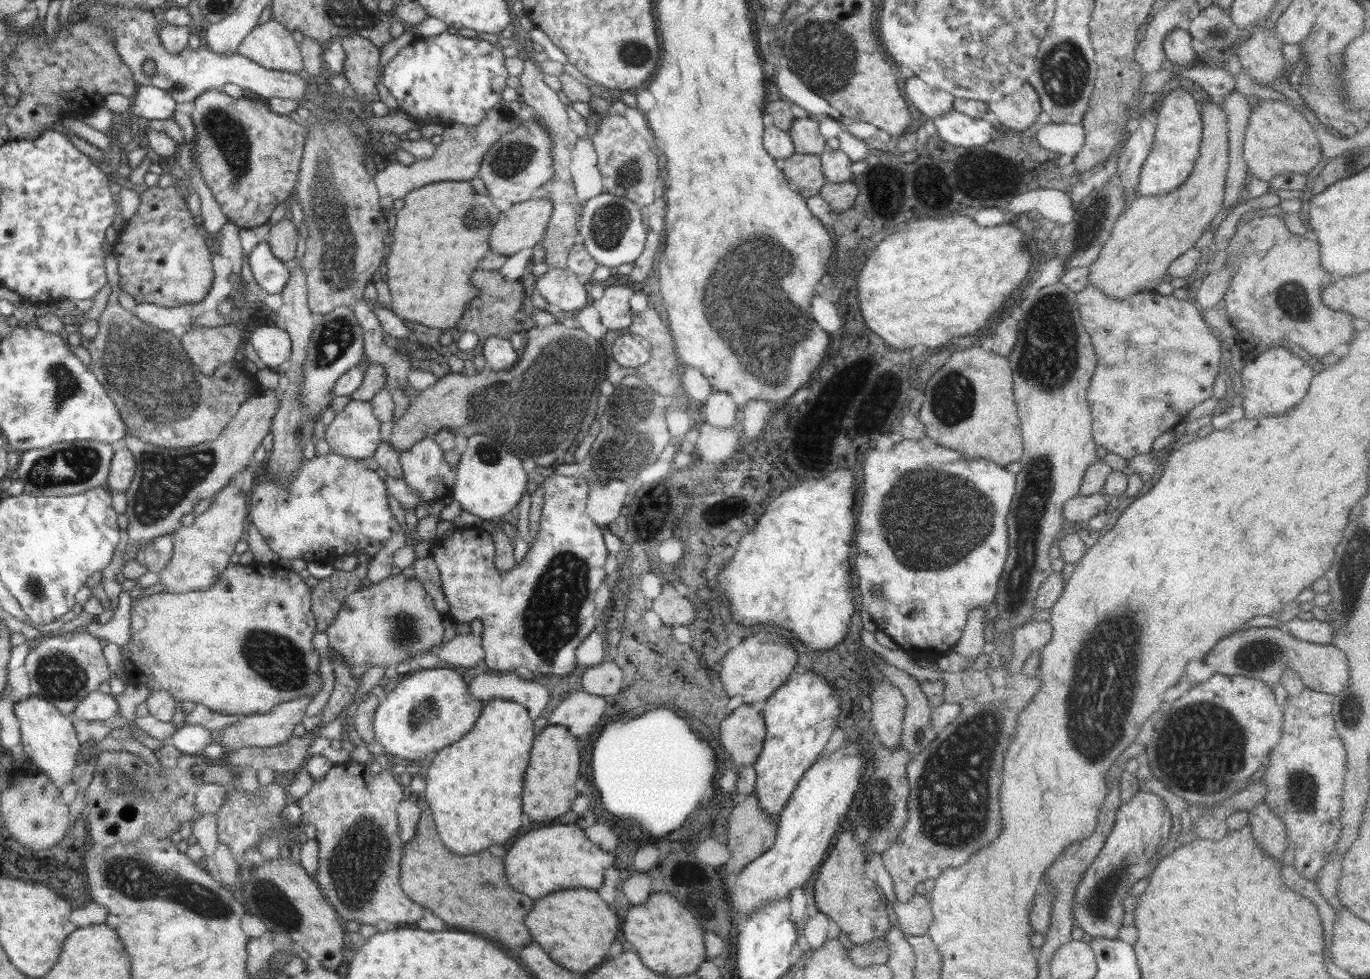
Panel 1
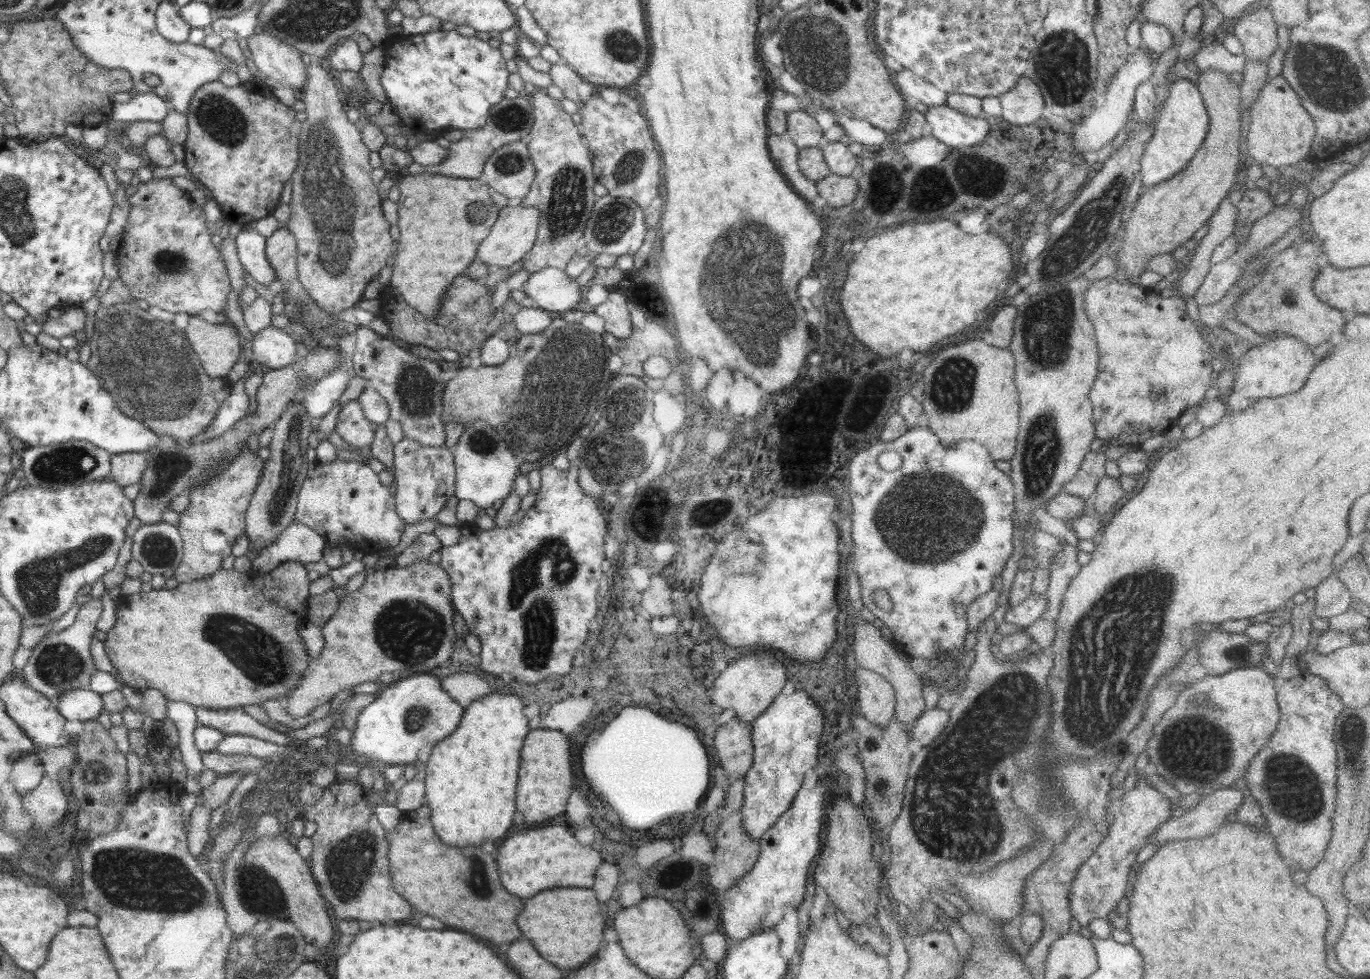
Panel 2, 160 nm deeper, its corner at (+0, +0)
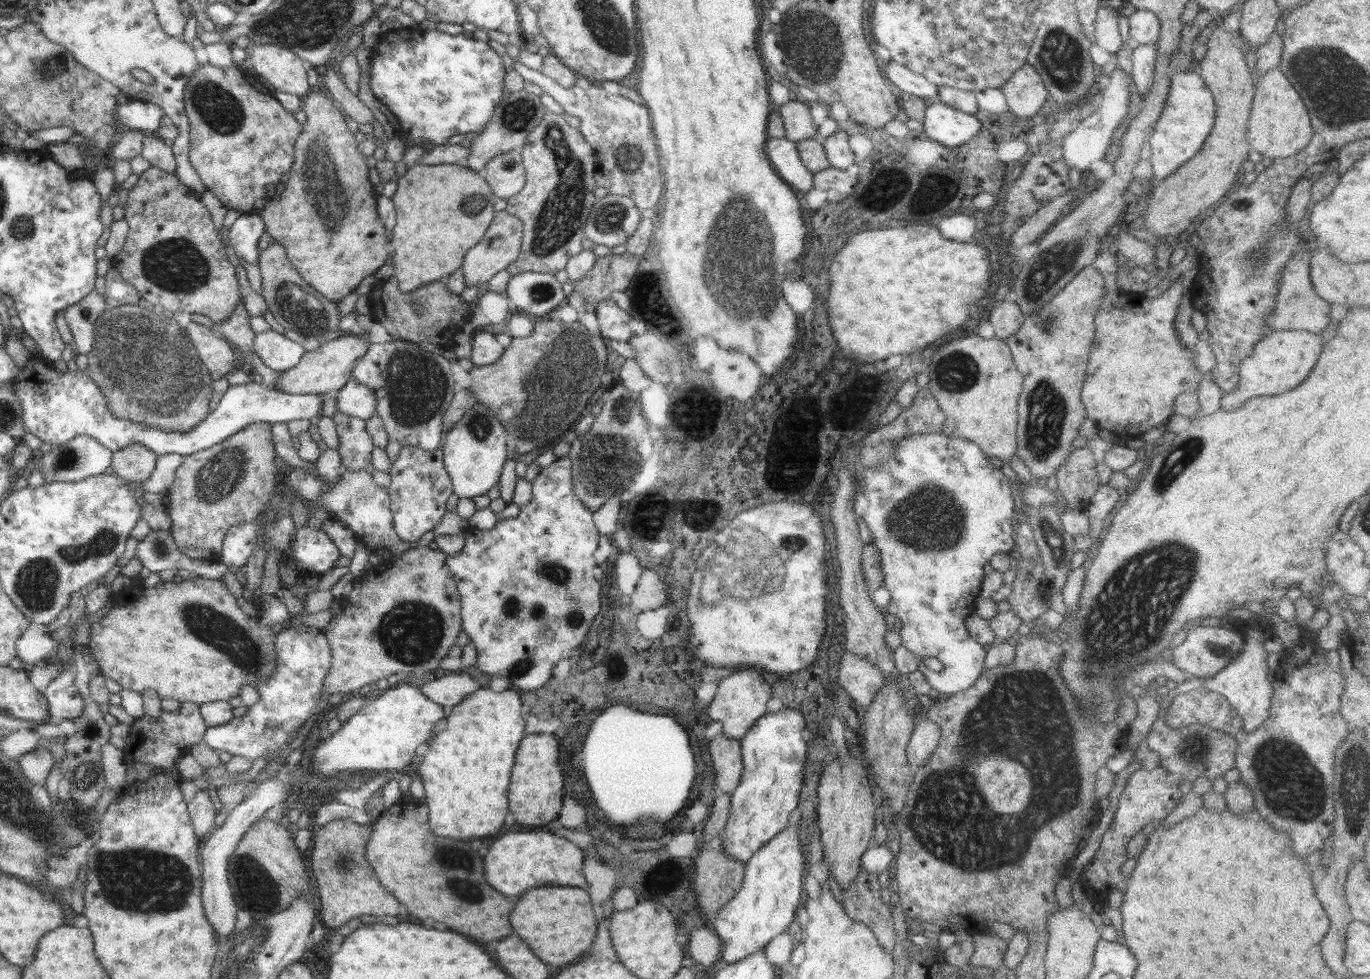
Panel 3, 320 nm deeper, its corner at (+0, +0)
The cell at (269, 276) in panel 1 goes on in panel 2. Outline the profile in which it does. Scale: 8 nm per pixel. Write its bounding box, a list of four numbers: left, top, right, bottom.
[235,224,277,289]

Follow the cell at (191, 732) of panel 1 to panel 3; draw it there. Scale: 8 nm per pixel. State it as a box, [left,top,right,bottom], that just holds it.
[203,622,331,760]

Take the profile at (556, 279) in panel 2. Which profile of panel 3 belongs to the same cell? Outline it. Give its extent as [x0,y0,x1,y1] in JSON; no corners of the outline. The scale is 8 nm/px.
[505,272,565,317]

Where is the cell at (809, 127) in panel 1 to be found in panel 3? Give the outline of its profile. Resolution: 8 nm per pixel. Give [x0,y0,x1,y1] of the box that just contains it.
[774,98,818,142]

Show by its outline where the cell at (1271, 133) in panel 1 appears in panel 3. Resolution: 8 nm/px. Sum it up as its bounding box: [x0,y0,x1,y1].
[1247,67,1313,162]

